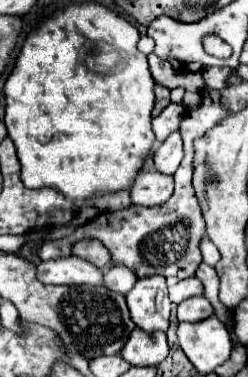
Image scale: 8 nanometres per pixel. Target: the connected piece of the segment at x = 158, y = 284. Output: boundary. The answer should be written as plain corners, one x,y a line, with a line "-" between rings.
164,276
140,278
126,294
132,320
146,332
166,330
170,318
170,300

